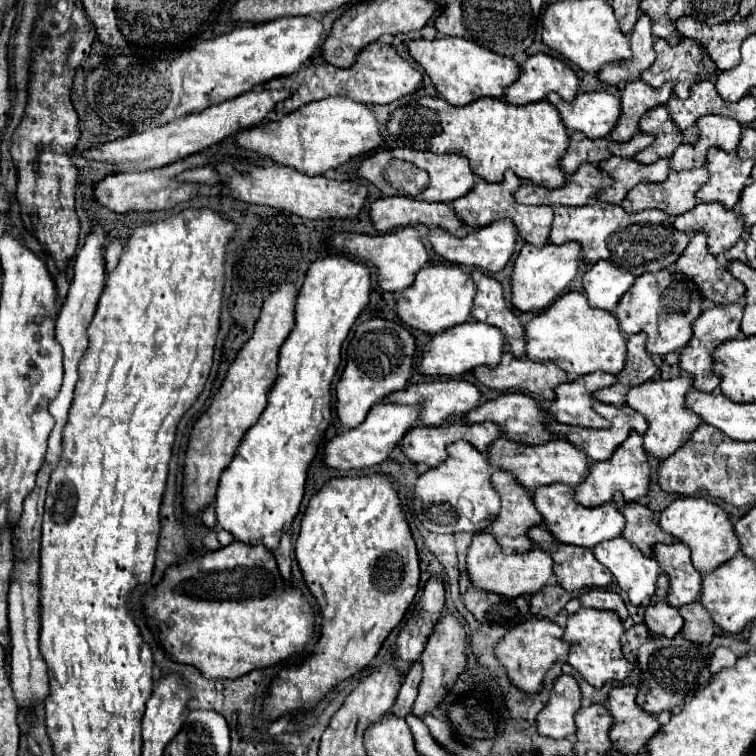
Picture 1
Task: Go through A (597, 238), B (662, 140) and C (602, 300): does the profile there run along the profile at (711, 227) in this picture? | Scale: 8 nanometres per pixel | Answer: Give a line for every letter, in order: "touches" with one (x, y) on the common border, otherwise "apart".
A: touches (678, 229)
B: apart
C: apart

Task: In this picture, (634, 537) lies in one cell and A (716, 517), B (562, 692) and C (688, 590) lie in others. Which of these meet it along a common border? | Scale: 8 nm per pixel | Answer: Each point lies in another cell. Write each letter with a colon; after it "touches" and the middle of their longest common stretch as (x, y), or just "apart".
A: touches (663, 530)
B: apart
C: touches (661, 543)

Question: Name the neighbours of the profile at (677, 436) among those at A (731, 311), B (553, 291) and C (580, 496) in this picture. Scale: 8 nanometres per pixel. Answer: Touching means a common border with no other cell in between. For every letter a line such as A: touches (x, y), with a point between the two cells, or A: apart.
A: touches (689, 377)
B: apart
C: touches (643, 447)

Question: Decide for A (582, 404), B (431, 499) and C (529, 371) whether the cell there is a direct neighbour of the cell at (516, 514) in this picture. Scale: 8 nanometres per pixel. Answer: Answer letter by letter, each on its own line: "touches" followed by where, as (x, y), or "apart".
A: apart
B: touches (498, 498)
C: apart

